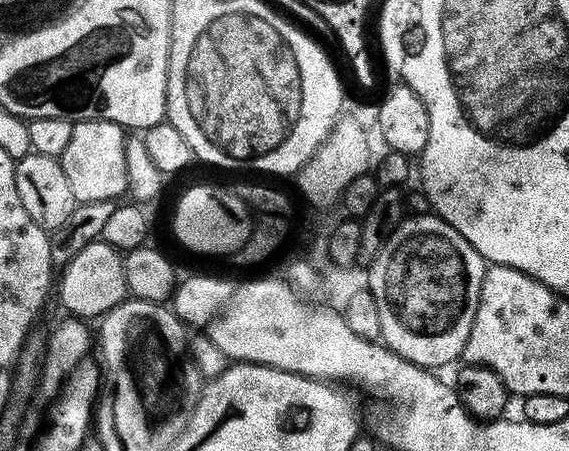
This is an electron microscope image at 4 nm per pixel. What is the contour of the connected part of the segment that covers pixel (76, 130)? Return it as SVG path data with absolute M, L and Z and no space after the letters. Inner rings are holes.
M81 117L73 123L71 141L59 157L63 173L71 185L71 193L78 204L104 204L104 199L113 199L116 195L126 194L127 161L125 160L126 128L109 119L100 117Z

